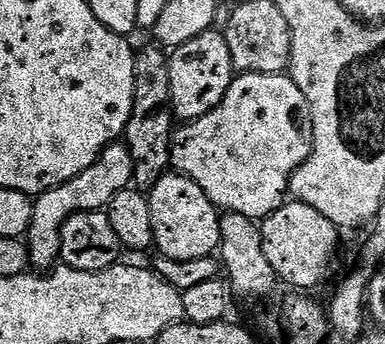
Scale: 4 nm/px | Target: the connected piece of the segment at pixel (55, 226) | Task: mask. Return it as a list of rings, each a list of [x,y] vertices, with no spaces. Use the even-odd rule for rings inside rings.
[[[113,144],[104,149],[86,172],[39,195],[32,204],[32,223],[26,235],[31,265],[40,272],[51,271],[60,262],[60,237],[66,220],[78,212],[107,211],[110,200],[133,185],[133,172],[134,164],[127,145]]]

